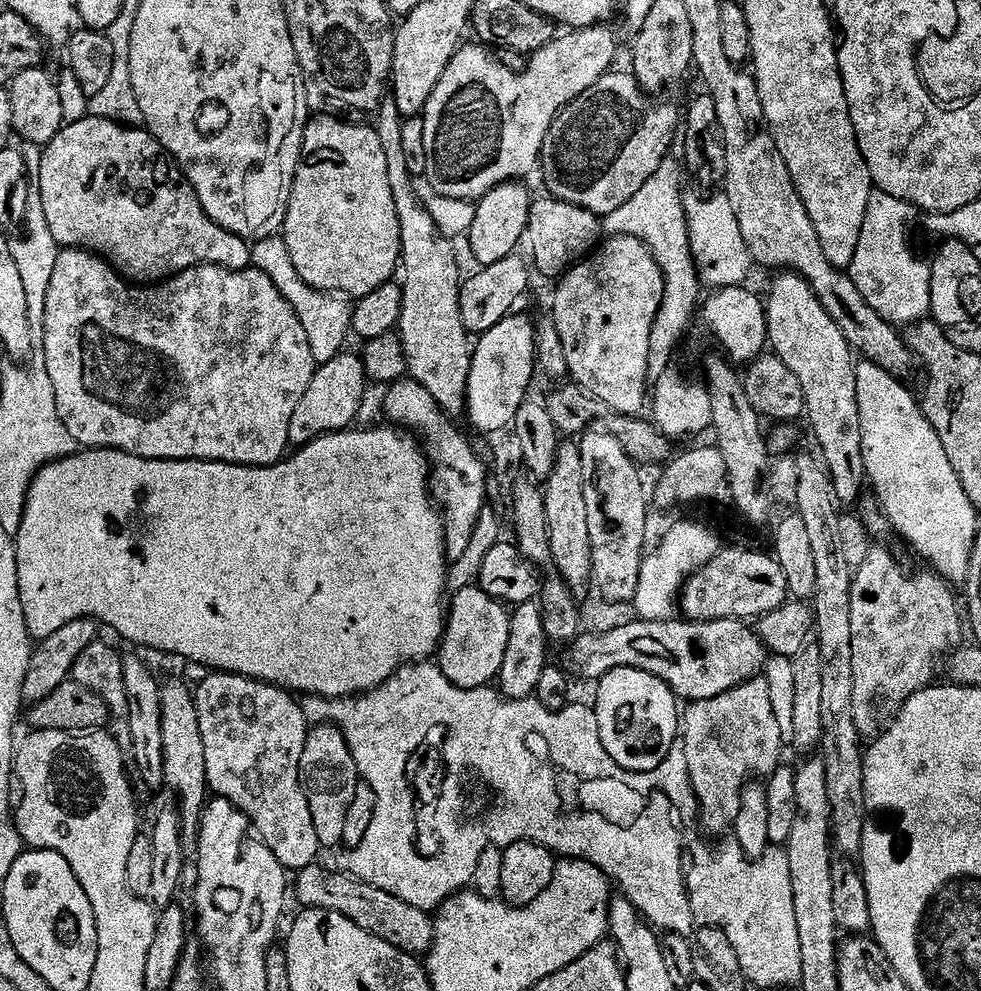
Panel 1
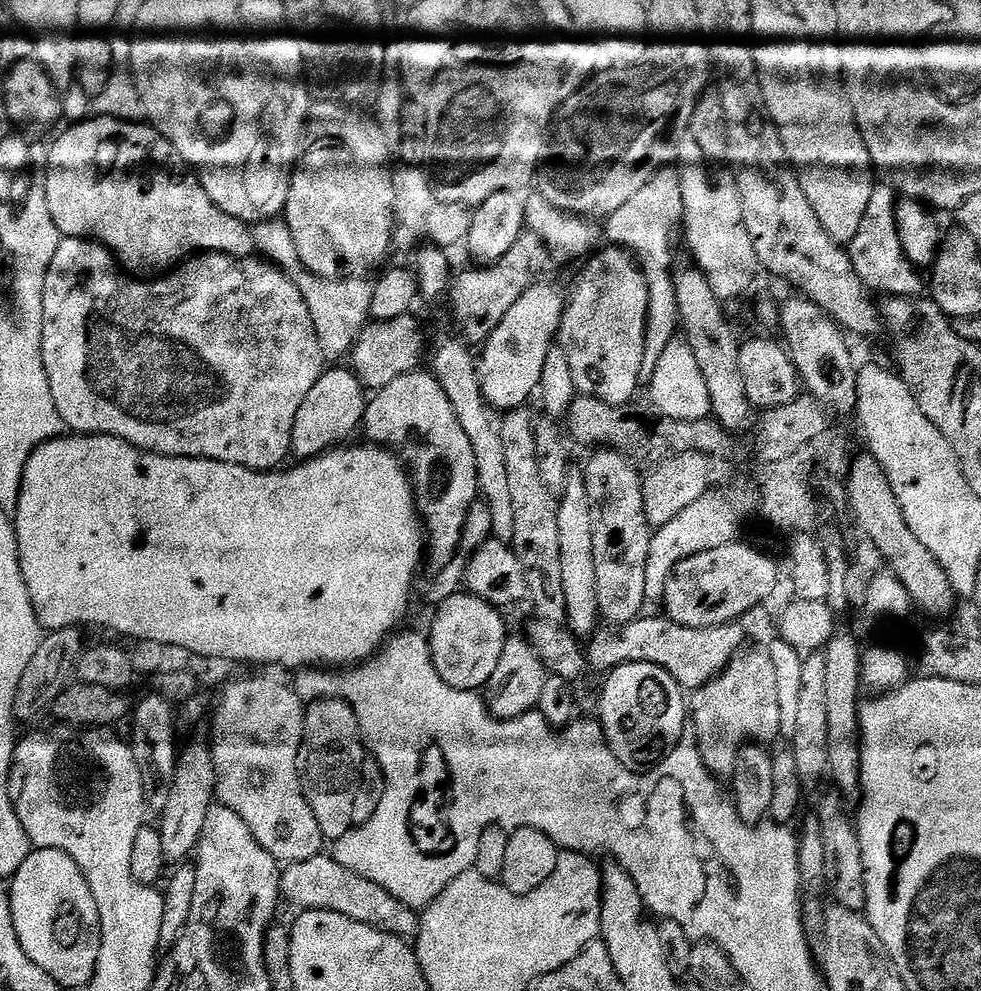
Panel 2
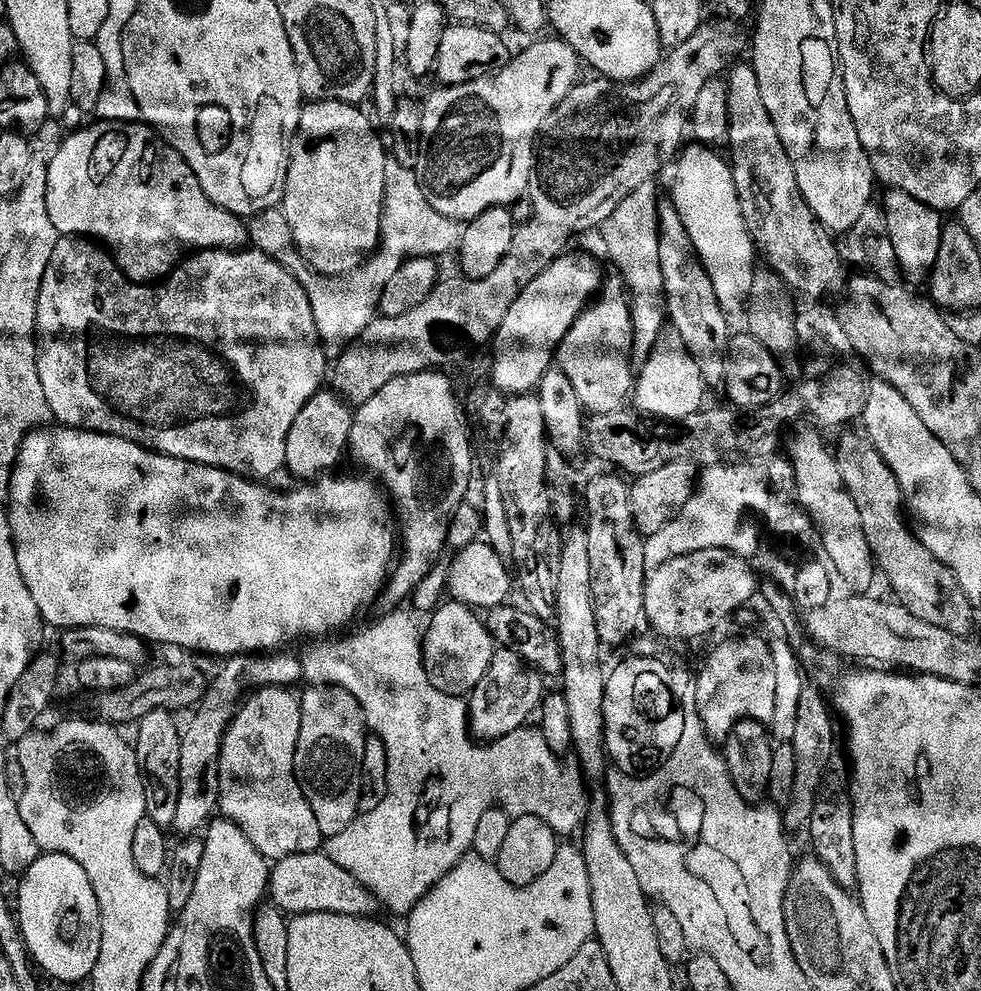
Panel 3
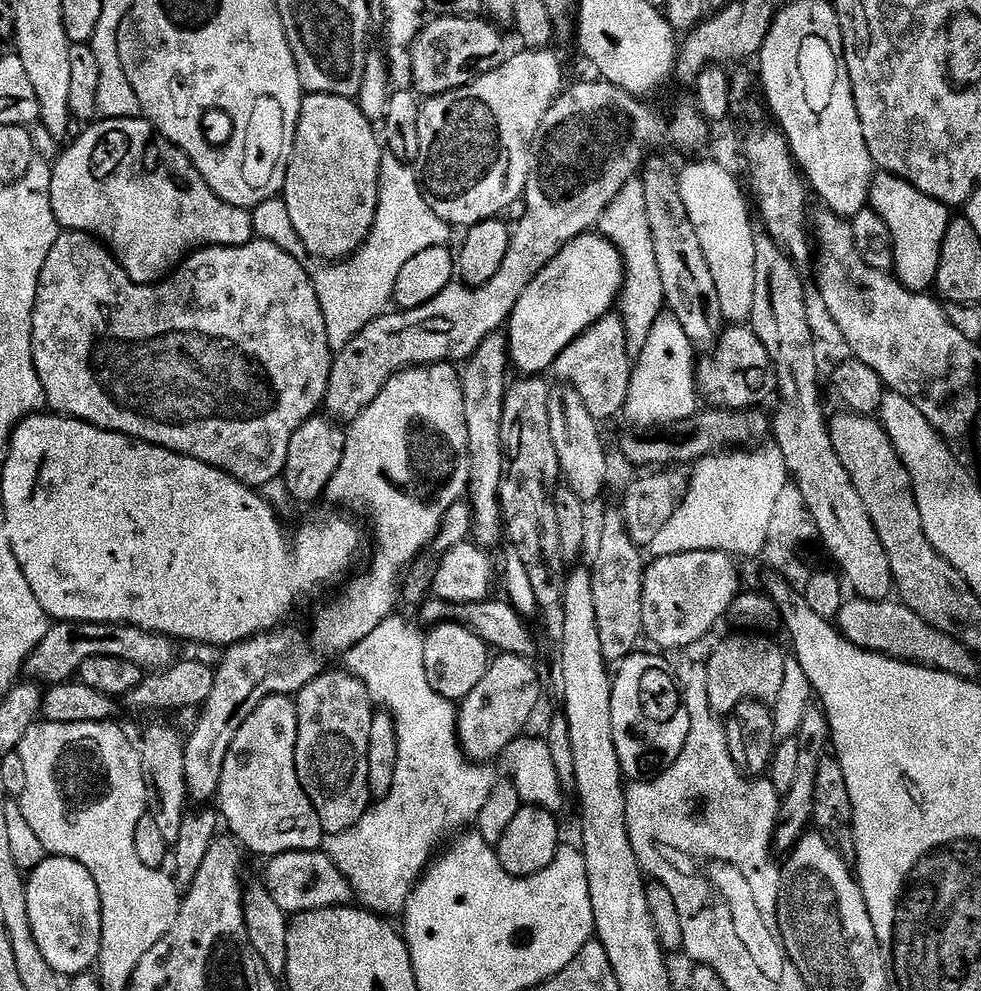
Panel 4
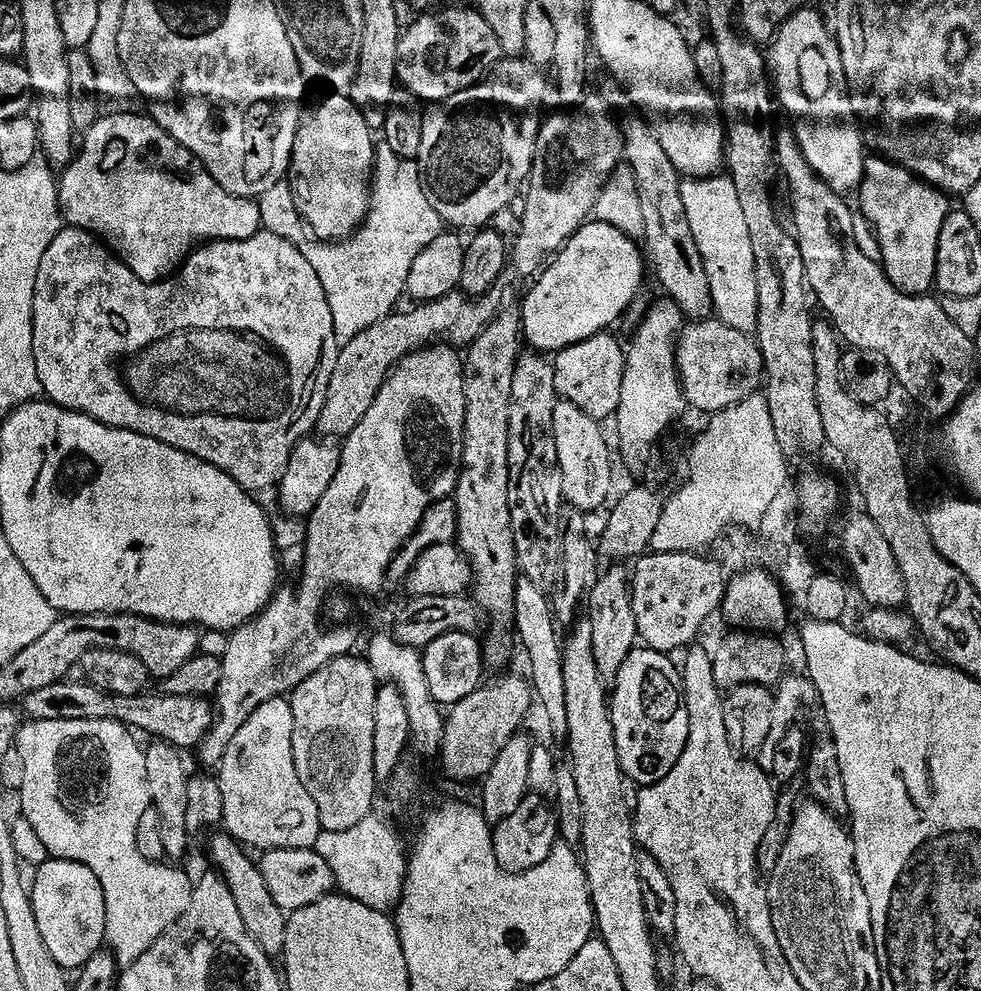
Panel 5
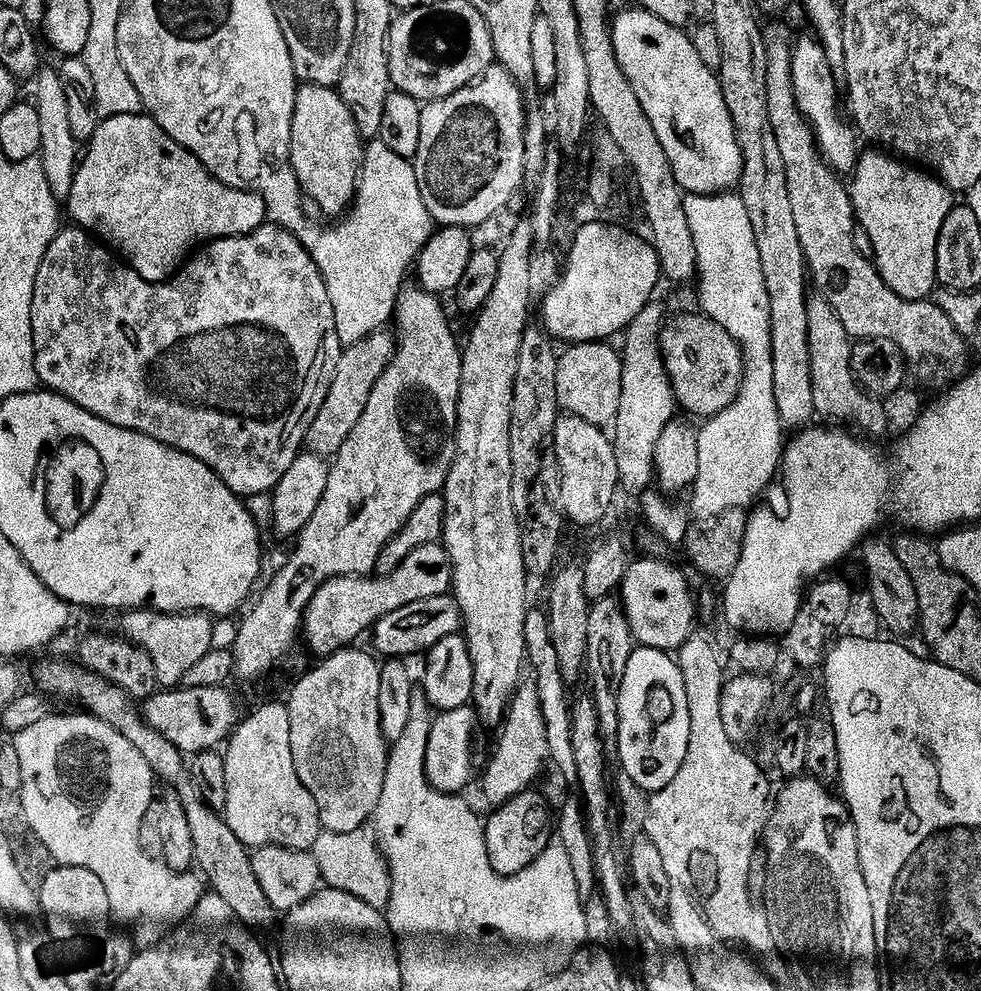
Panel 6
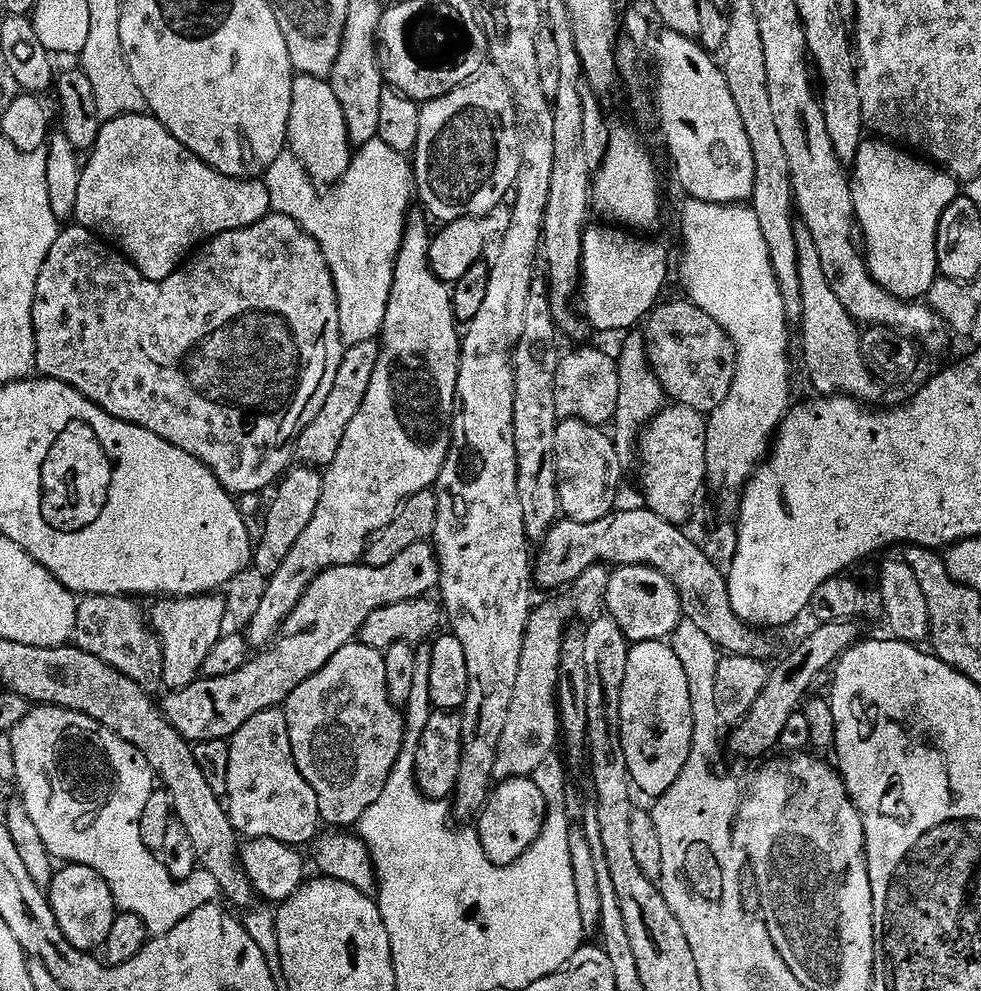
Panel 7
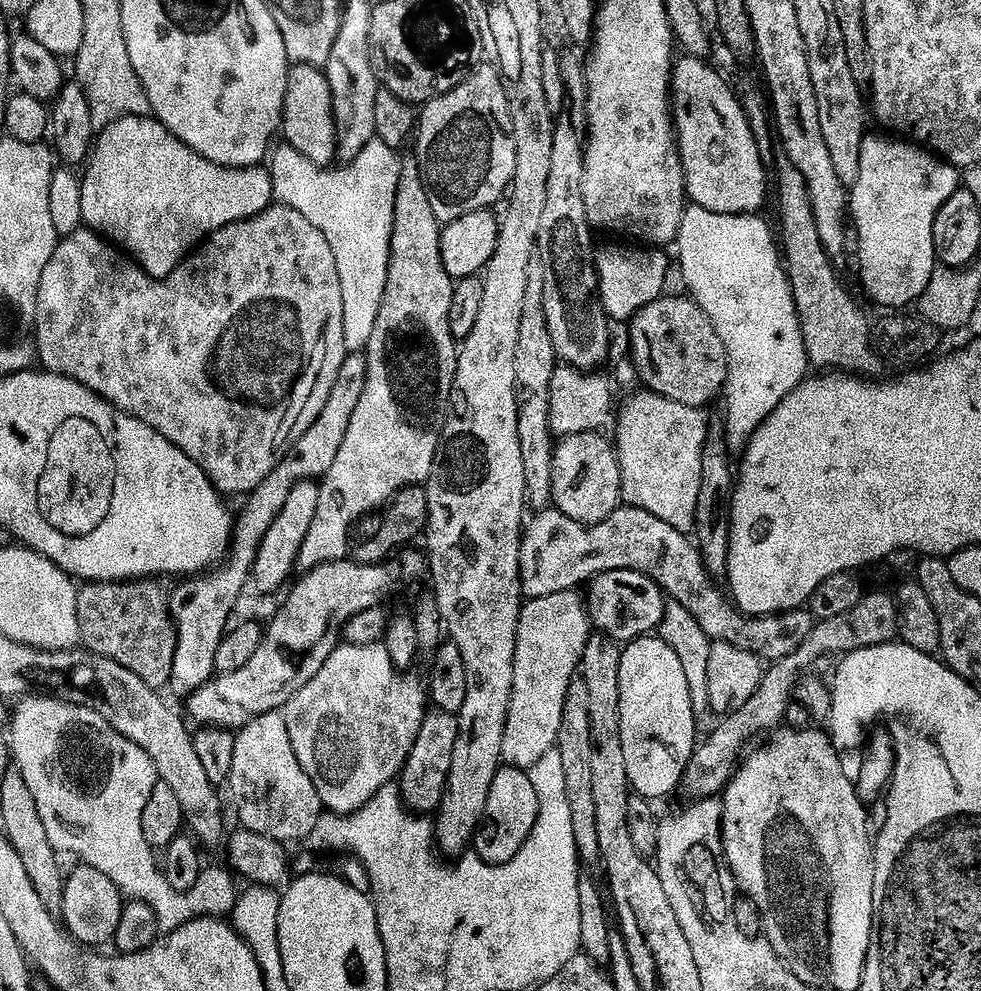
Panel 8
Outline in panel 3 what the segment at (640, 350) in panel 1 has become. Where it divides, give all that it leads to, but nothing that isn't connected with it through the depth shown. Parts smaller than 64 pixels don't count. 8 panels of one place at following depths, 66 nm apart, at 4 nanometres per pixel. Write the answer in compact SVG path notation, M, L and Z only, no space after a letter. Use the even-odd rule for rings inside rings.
M605 279L598 295L562 338L554 357L555 363L570 378L582 406L592 414L621 411L634 392L634 373L630 353L634 346L632 301L624 281Z

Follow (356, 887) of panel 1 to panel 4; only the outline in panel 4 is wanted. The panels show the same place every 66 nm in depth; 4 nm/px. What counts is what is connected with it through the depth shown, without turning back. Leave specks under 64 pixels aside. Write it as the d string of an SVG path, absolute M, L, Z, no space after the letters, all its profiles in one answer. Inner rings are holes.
M323 850L314 852L283 852L267 861L268 873L262 877L263 883L274 894L274 902L289 914L313 912L323 908L343 908L351 905L354 893L350 882L330 862Z

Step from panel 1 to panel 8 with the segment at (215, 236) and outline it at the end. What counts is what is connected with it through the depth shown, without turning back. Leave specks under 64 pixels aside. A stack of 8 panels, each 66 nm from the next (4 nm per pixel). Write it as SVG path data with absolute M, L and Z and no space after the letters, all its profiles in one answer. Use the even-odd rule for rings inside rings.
M151 115L115 120L95 137L90 159L83 169L82 218L84 224L121 253L127 254L153 280L165 280L197 246L234 222L253 220L272 207L272 173L267 167L227 168L202 158Z

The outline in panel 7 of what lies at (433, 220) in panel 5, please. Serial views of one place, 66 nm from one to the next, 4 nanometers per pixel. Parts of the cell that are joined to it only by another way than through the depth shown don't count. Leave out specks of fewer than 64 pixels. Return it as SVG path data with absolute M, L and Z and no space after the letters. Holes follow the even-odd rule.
M378 138L371 140L355 149L347 176L340 183L321 191L306 174L302 162L298 162L291 150L285 150L278 154L278 158L274 158L274 166L268 168L262 179L270 194L272 212L294 218L294 222L298 222L298 226L302 226L302 230L318 242L326 258L326 266L330 266L334 290L338 294L338 326L344 347L376 340L386 322L390 286L394 286L394 266L402 246L404 230L410 219L408 207L412 200L414 204L414 168L409 157L403 152L393 150L391 146L386 146L386 142Z

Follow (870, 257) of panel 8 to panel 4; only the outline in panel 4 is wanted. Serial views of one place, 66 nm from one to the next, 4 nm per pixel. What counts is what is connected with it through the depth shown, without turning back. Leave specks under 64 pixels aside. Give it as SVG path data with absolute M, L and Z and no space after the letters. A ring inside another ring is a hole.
M877 171L868 188L870 208L882 218L892 239L894 275L903 288L927 293L935 285L942 242L946 238L950 219L949 205L922 194L910 182L889 172ZM929 288L929 289L928 289Z

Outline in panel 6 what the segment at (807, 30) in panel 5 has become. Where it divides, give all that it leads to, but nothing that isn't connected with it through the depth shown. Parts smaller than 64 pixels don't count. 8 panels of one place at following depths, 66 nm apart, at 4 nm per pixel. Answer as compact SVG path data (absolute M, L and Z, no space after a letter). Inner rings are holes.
M811 35L795 41L792 46L792 81L794 82L794 98L802 110L802 114L812 125L816 135L816 144L820 147L820 155L837 174L851 174L856 170L858 147L857 133L847 119L840 117L842 112L842 96L836 93L837 73L826 62L826 54L819 40ZM809 36L809 37L808 37ZM841 100L841 104L840 104ZM845 172L845 173L844 173Z

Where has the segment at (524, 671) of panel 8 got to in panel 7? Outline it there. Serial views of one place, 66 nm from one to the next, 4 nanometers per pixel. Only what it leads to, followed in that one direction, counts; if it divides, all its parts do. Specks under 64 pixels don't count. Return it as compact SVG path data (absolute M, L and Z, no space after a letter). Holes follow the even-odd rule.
M602 564L590 566L586 574L565 591L557 600L537 603L532 609L526 634L522 642L522 662L518 662L518 686L514 686L514 698L510 698L510 718L506 718L506 730L502 730L502 742L494 758L494 777L497 781L515 776L531 777L542 766L542 758L553 755L558 748L560 712L556 709L556 687L560 673L562 642L575 616L595 618L604 608L604 595L608 585L609 569Z

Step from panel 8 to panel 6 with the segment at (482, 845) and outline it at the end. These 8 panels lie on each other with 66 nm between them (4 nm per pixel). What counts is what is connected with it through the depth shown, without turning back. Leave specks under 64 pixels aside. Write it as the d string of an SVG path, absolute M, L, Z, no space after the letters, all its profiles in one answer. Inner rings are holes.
M537 790L520 792L510 797L506 803L499 805L492 817L487 817L484 825L486 838L486 854L490 858L490 866L500 876L513 876L526 866L530 866L546 850L546 846L554 839L554 808Z

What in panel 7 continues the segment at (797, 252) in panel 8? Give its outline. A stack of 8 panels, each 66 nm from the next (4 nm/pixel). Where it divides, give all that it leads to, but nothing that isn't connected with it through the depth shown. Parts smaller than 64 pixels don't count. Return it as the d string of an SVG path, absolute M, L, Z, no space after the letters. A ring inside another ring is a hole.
M797 227L794 242L798 248L798 282L802 284L802 314L798 321L800 344L804 347L804 368L808 371L808 380L817 388L820 396L850 396L861 404L879 405L881 381L868 371L862 350L860 349L861 325L838 302L826 274L822 271L822 262L818 259L818 248L810 230Z

